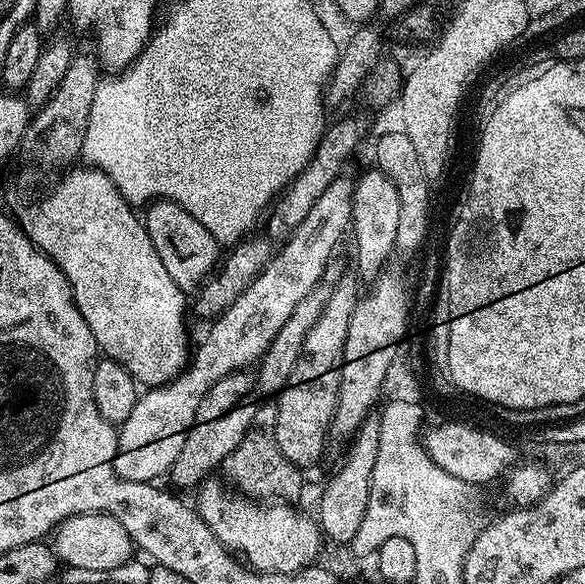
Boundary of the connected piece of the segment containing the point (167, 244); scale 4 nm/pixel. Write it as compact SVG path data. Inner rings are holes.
M153 200L143 209L142 219L144 229L150 234L150 242L154 242L154 250L158 250L158 258L162 258L162 266L166 266L170 278L174 278L176 285L185 294L195 293L217 271L222 260L222 246L214 238L214 234L210 234L210 230L206 230L206 226L202 226L198 218L194 218L194 214L186 214L186 210L182 210L182 206L172 200Z

